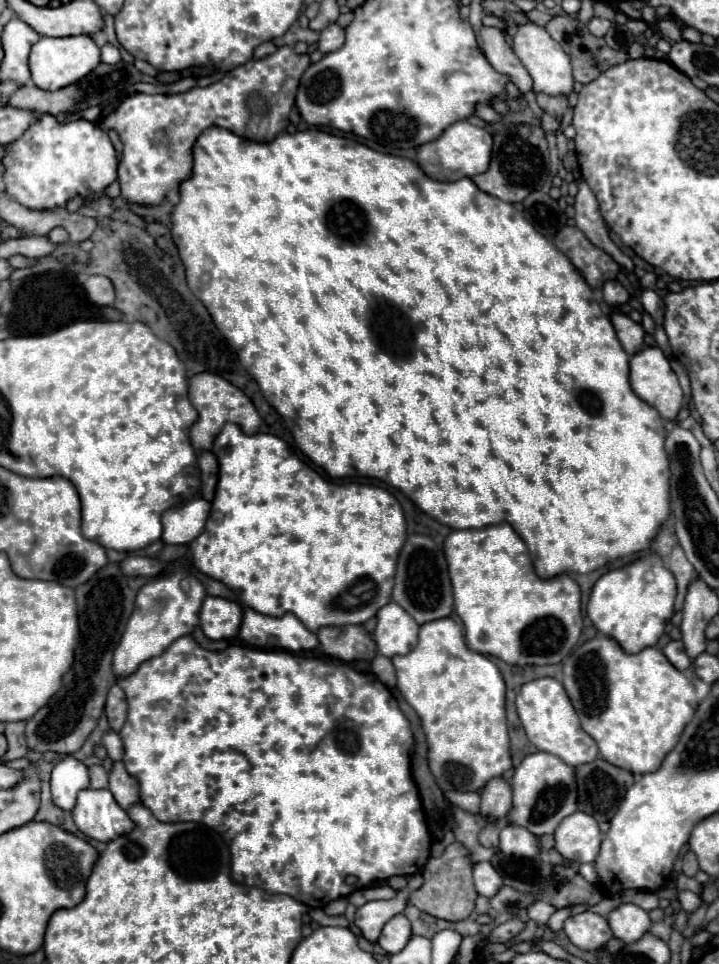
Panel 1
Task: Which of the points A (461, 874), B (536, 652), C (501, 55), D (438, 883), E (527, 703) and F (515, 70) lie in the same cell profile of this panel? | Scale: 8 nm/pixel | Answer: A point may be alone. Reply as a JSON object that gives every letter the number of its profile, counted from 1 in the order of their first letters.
{"A":1,"B":2,"C":3,"D":1,"E":4,"F":3}

